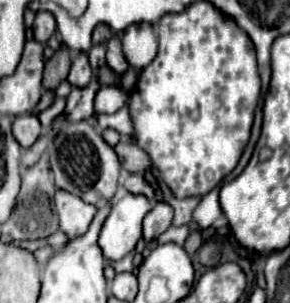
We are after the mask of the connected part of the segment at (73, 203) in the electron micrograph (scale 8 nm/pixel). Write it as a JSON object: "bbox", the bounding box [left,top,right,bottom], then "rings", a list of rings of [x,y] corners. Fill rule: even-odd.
{"bbox":[55,190,97,238],"rings":[[[57,190],[55,208],[59,216],[59,226],[69,238],[83,236],[97,214],[97,206],[83,202],[79,196],[73,196],[65,190]]]}

